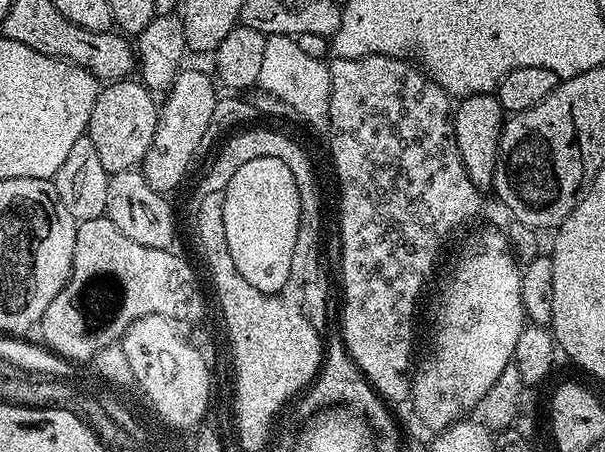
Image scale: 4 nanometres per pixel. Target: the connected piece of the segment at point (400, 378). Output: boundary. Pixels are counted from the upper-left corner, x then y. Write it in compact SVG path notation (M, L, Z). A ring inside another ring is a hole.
M367 55L366 57L358 57L356 59L333 59L328 62L330 71L330 115L329 124L327 128L327 135L329 135L329 145L333 148L333 165L337 168L337 181L341 184L341 228L339 234L342 243L341 262L339 264L339 271L341 271L341 285L345 288L345 302L341 305L341 326L339 332L347 351L351 355L351 359L363 371L363 375L371 383L374 391L382 397L390 406L396 407L410 400L411 397L411 370L415 365L415 357L413 361L413 328L417 325L417 300L421 297L421 292L425 289L425 280L433 273L433 268L437 265L437 256L441 253L441 248L449 241L449 236L452 235L456 229L461 229L477 212L481 209L481 197L483 197L482 190L475 187L475 183L471 183L471 179L467 175L467 167L463 167L463 159L459 155L459 147L455 143L455 135L453 134L453 119L451 116L451 97L446 93L443 87L439 87L432 81L412 60L402 59L399 57L388 57L387 55Z

